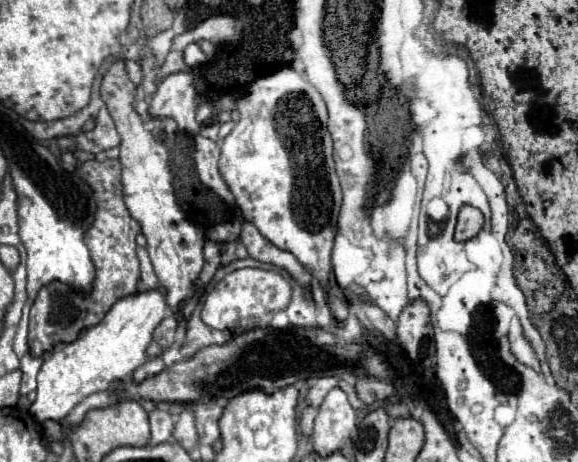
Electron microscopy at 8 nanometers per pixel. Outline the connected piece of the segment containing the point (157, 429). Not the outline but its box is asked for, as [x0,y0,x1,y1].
[150,408,174,446]

